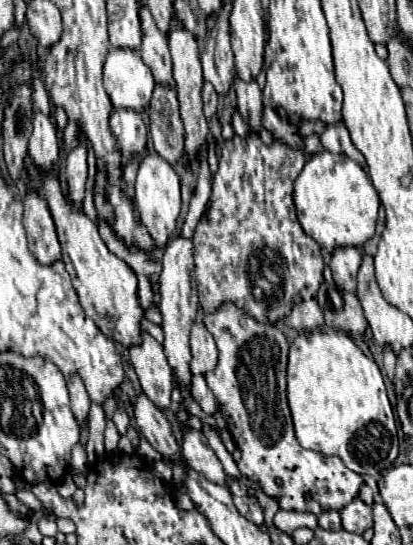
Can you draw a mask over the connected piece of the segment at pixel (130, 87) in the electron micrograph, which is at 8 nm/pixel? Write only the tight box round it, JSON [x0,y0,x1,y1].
[104,48,154,112]

